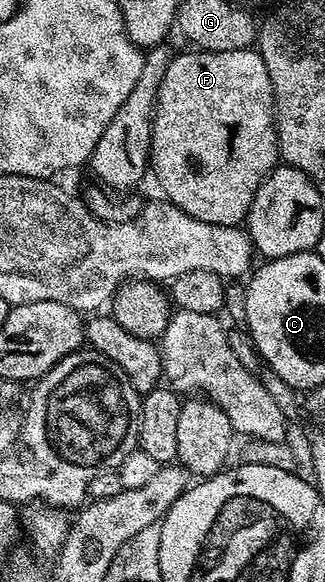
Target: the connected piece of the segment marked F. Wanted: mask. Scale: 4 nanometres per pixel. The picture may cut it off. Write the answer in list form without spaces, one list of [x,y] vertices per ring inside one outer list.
[[[249,48],[247,50],[235,50],[234,52],[210,52],[209,50],[196,50],[192,54],[179,54],[173,57],[172,63],[166,68],[166,76],[162,76],[162,88],[158,88],[158,100],[156,101],[156,111],[152,117],[152,152],[150,155],[150,170],[154,175],[156,173],[156,182],[164,189],[163,197],[174,203],[178,208],[182,208],[182,212],[186,212],[190,216],[194,216],[194,220],[202,220],[206,224],[222,224],[223,226],[240,226],[248,217],[248,209],[254,200],[254,192],[258,192],[258,188],[262,184],[262,180],[266,180],[266,176],[271,170],[275,170],[280,158],[280,145],[276,143],[276,111],[274,109],[274,99],[272,96],[272,81],[270,80],[270,72],[266,72],[266,64],[262,60],[259,49]]]

